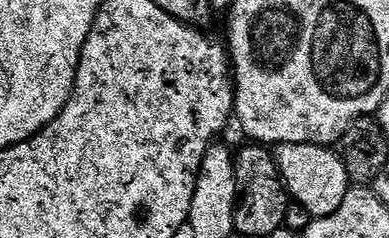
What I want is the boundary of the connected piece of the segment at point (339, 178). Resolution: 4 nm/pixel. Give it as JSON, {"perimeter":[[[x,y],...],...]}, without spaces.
{"perimeter":[[[279,144],[276,145],[277,168],[285,183],[290,197],[296,203],[307,206],[307,210],[315,218],[330,216],[343,206],[343,198],[347,198],[351,181],[347,174],[347,166],[336,151],[325,144]]]}

